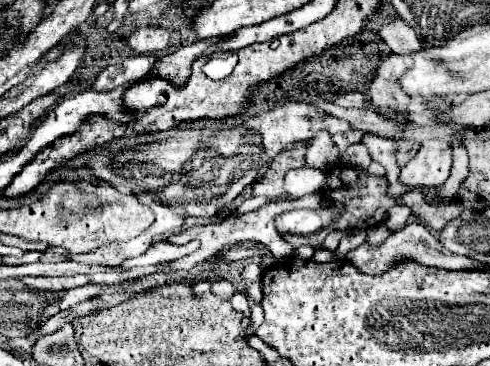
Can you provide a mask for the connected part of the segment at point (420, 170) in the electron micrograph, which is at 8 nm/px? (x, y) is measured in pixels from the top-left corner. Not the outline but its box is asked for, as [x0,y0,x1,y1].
[399,140,451,188]

